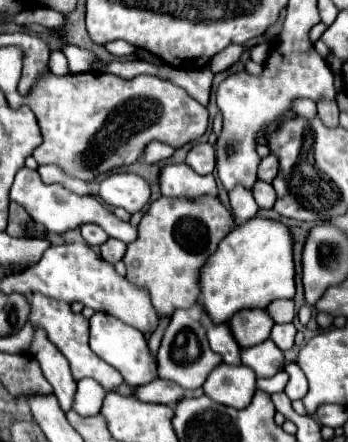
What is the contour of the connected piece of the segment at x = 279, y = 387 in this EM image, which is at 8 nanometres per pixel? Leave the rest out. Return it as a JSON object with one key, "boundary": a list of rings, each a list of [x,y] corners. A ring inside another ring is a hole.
{"boundary":[[[281,370],[271,378],[263,378],[261,380],[261,390],[265,390],[267,394],[275,394],[275,392],[283,392],[285,384],[287,384],[287,374]]]}

